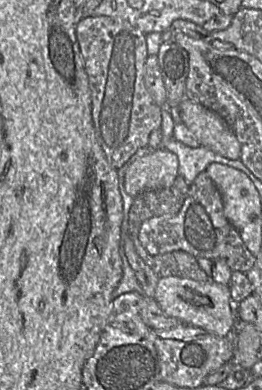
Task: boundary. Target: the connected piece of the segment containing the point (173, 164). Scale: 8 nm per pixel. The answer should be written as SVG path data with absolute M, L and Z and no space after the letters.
M156 148L126 168L122 187L134 198L145 191L170 187L177 176L177 156L164 148Z

